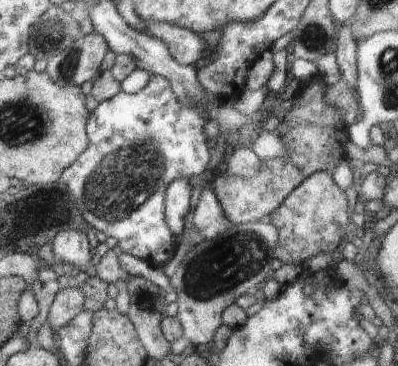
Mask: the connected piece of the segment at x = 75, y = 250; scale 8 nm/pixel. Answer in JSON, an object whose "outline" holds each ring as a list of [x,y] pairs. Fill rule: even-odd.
{"outline":[[[81,226],[76,230],[58,233],[54,237],[52,251],[54,253],[54,264],[72,263],[90,276],[96,274],[95,263],[92,263],[90,245],[88,245],[86,235],[82,233]],[[88,263],[91,263],[90,268],[88,268]]]}

